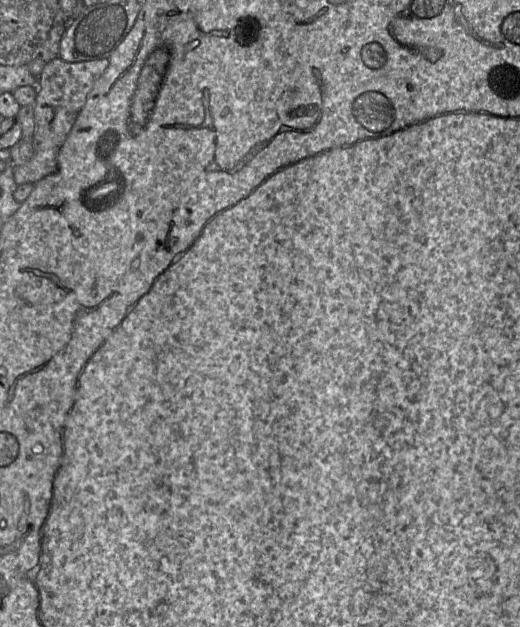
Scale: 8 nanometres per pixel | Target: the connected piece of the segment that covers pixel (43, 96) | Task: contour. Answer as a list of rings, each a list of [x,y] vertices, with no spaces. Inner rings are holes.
[[[57,57],[46,63],[37,80],[37,96],[34,103],[35,131],[32,137],[34,154],[25,164],[14,167],[14,179],[17,185],[35,184],[56,172],[58,153],[83,108],[87,95],[108,66],[108,58],[66,62]]]

